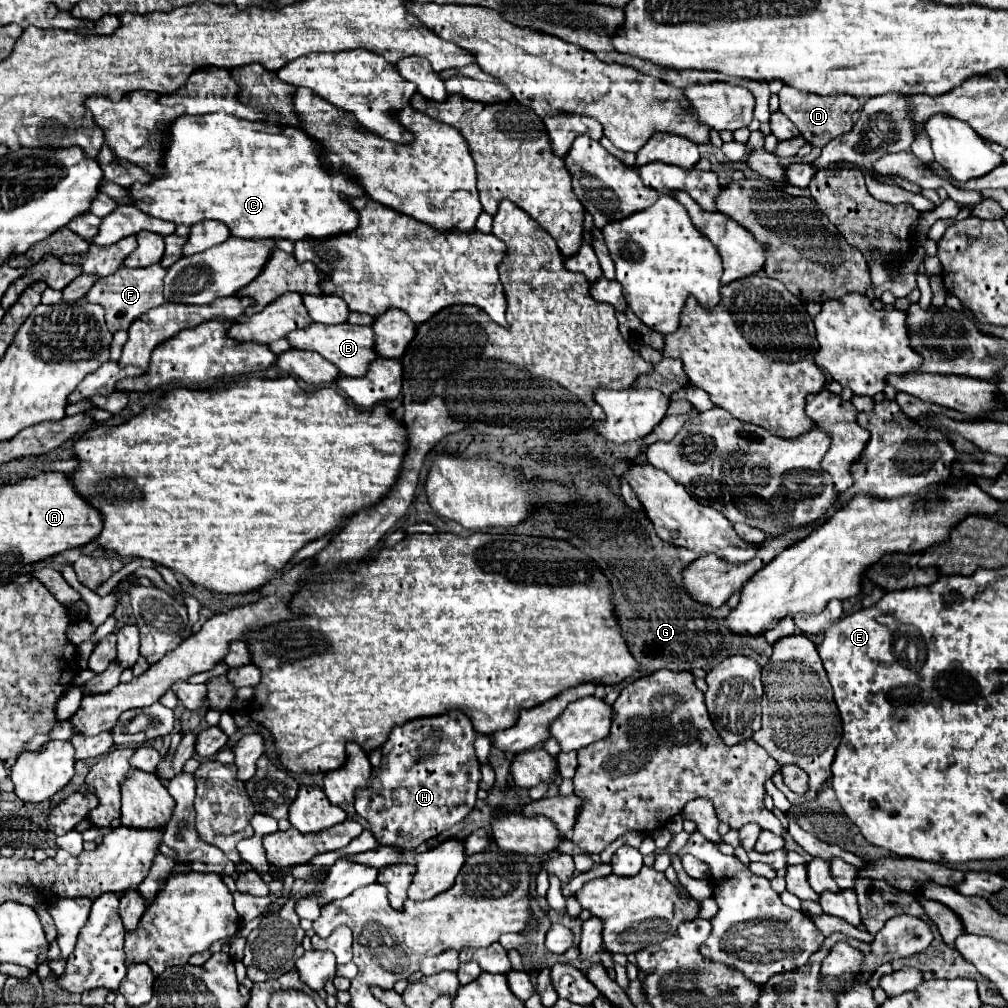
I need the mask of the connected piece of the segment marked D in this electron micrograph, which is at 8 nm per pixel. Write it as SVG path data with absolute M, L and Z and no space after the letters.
M784 86L778 96L780 96L780 112L802 132L802 136L806 136L810 144L820 148L826 146L832 138L850 132L852 114L860 108L860 102L852 96L814 96L792 90L790 86Z

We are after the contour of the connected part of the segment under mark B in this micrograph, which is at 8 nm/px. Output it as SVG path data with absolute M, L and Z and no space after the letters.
M312 322L306 330L296 330L294 334L288 334L286 340L292 348L298 350L314 350L322 358L330 360L344 376L364 376L368 370L368 364L376 358L374 354L374 332L370 326L354 326L354 324L338 324L338 326L322 326L318 322Z

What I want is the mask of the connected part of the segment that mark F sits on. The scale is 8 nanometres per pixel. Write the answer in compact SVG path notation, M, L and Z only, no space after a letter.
M160 264L154 266L146 266L146 268L128 268L128 266L120 266L112 276L100 278L86 294L88 302L94 304L102 304L104 312L106 312L106 326L108 330L114 334L118 330L128 330L128 326L142 314L146 314L148 310L164 304L164 296L162 296L162 278L164 278L166 270Z

